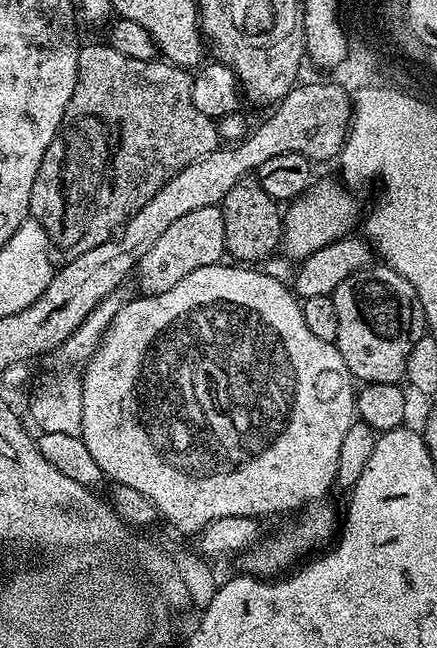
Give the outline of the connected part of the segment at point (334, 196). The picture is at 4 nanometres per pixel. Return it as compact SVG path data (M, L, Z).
M313 179L310 187L287 205L282 216L282 248L283 251L286 250L293 256L293 261L305 260L310 254L314 254L316 250L322 250L322 246L333 244L336 240L345 239L355 229L352 227L356 223L356 227L361 223L362 208L360 212L359 202L348 193L351 191L339 179L336 180Z

